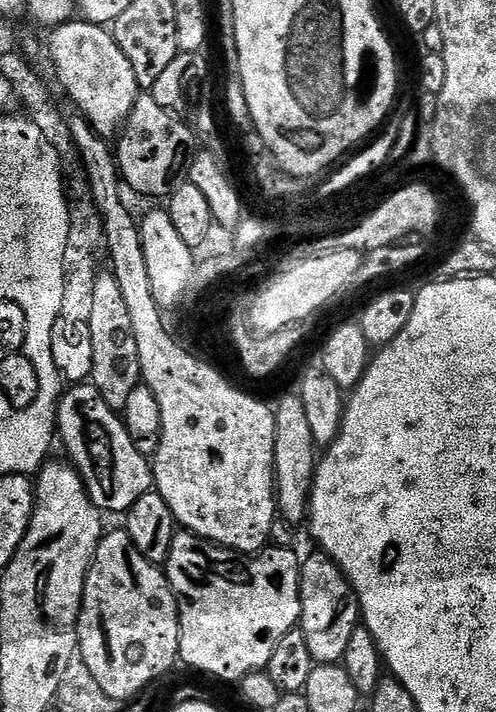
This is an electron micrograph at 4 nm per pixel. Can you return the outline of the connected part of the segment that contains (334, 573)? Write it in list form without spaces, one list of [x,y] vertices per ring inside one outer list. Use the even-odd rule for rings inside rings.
[[[322,551],[303,559],[300,567],[300,601],[302,610],[300,611],[299,629],[306,638],[306,646],[309,647],[310,656],[313,663],[337,664],[344,659],[347,646],[350,644],[350,636],[358,627],[360,622],[359,600],[353,593],[351,584],[346,579],[344,572],[328,555]]]

